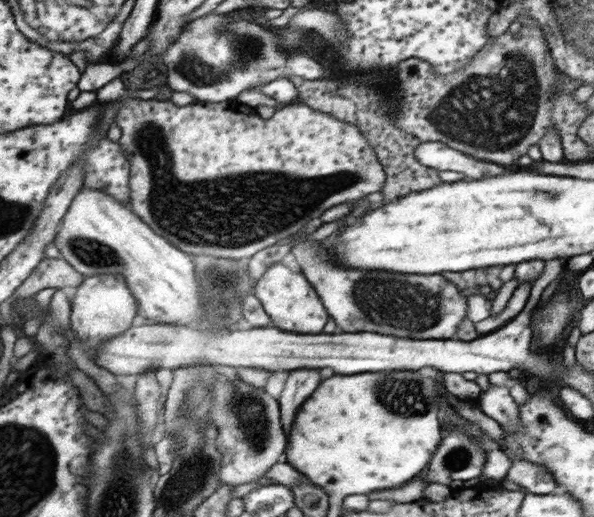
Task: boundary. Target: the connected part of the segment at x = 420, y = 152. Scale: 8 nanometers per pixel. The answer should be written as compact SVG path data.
M426 141L415 150L417 160L434 170L452 170L464 174L466 179L482 179L484 177L504 173L502 165L481 161L467 154L458 152L438 141Z

